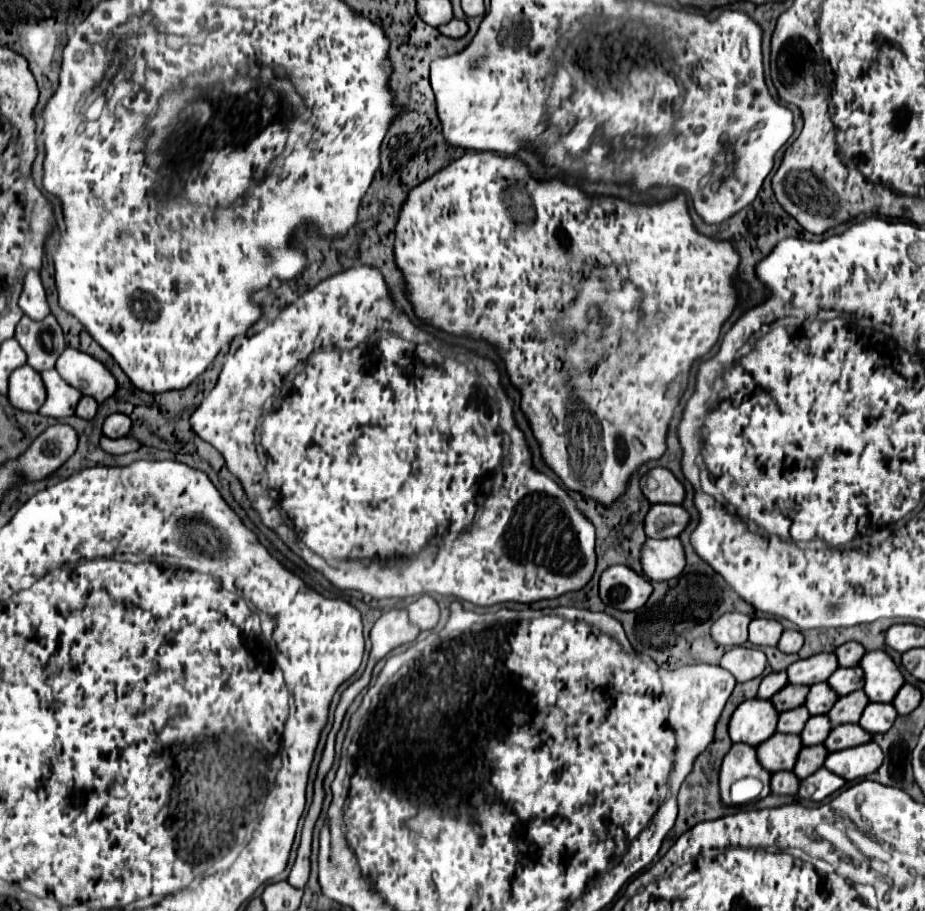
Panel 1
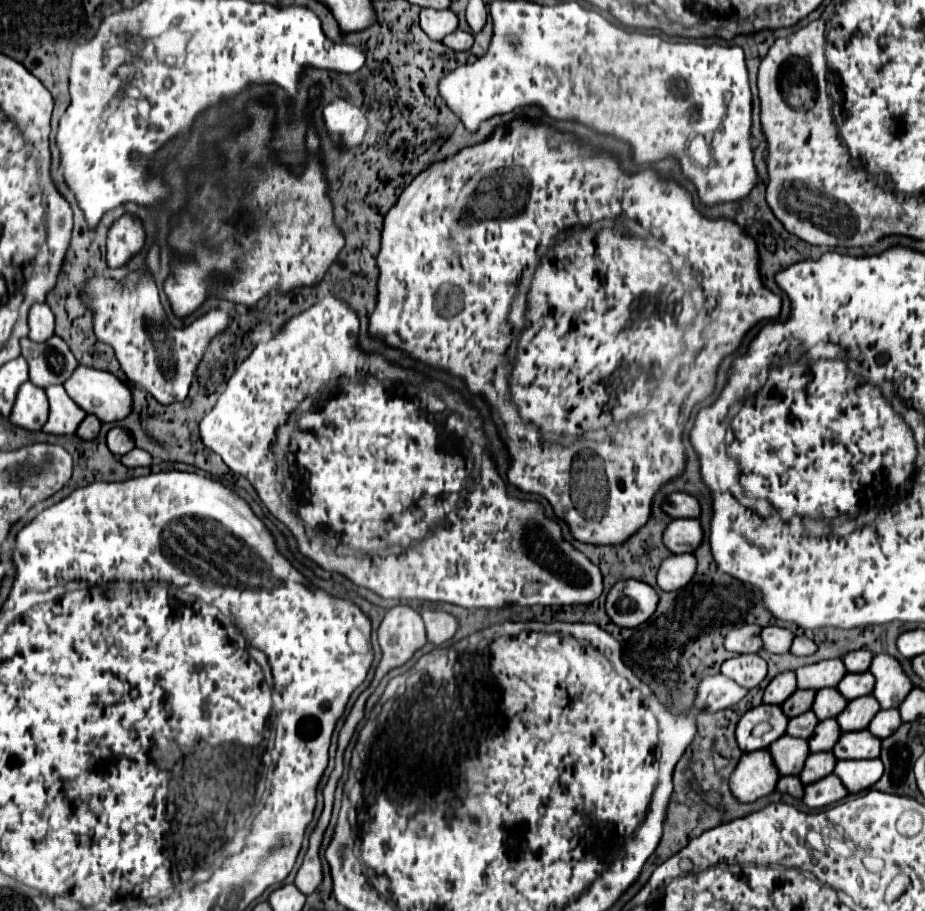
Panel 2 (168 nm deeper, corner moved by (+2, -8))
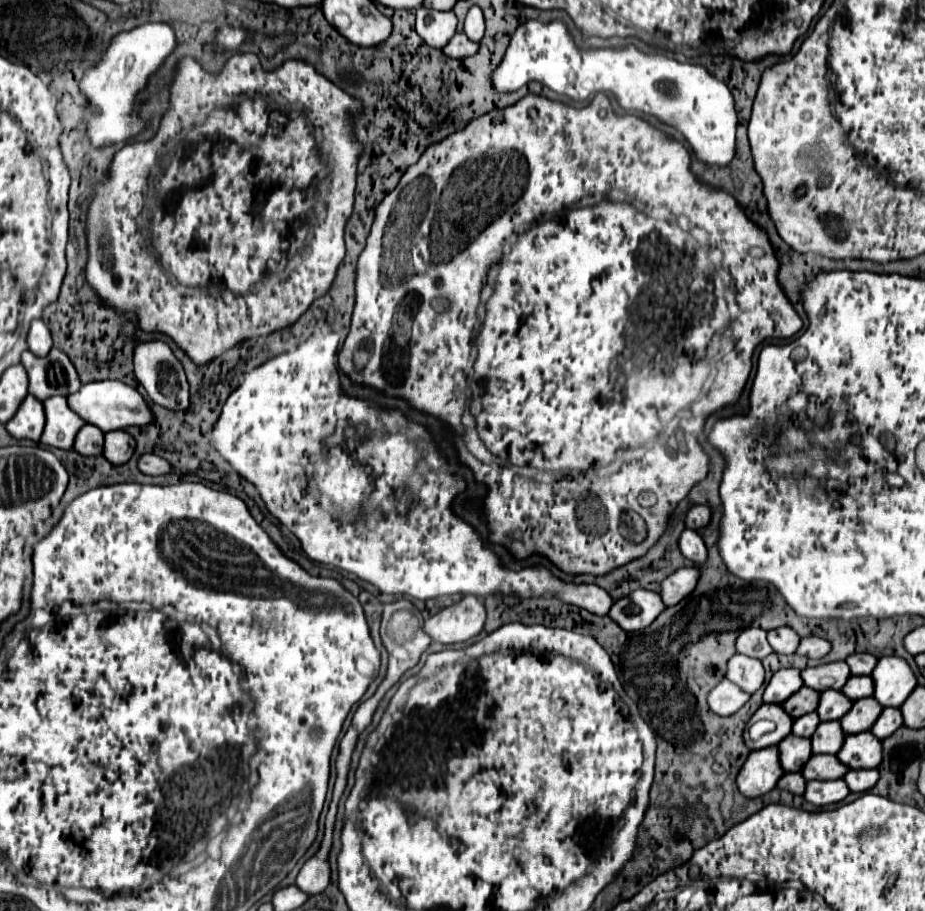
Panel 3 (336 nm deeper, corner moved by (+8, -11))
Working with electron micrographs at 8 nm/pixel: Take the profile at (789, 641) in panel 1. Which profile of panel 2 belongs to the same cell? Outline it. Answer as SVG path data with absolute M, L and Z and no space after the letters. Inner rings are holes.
M795 636L793 646L791 646L793 654L797 654L797 656L809 656L809 654L815 654L815 650L817 650L817 644L813 640L809 640L807 636Z

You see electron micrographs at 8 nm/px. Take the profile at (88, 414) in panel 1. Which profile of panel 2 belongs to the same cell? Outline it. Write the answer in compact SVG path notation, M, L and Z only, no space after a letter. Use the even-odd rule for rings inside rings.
M89 414L89 416L79 424L77 436L79 436L81 440L95 440L97 434L99 434L99 430L101 430L101 422L97 420L97 416L91 416L91 414Z

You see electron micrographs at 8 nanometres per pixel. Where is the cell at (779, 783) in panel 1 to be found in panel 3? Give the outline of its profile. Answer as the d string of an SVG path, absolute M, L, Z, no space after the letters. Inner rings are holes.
M785 773L779 779L777 787L785 789L785 791L789 791L793 795L803 795L803 791L805 791L805 779L803 779L801 773Z

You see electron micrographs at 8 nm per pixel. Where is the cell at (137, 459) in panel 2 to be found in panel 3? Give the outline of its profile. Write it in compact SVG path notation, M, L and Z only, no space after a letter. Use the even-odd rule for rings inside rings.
M151 453L141 455L139 461L137 461L137 467L145 475L163 475L163 473L171 471L171 465L165 463L165 459L161 459L157 455L151 455Z

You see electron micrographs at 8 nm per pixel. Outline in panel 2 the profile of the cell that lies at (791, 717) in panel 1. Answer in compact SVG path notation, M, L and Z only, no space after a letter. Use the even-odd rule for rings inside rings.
M805 712L801 716L795 716L789 720L789 726L787 726L787 734L789 736L797 736L797 738L809 738L815 730L815 726L819 724L815 712Z

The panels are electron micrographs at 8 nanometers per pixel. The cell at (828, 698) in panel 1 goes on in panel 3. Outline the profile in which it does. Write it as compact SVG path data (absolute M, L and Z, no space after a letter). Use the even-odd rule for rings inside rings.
M823 691L817 713L821 721L833 721L833 719L841 719L851 705L853 701L847 699L841 691Z

